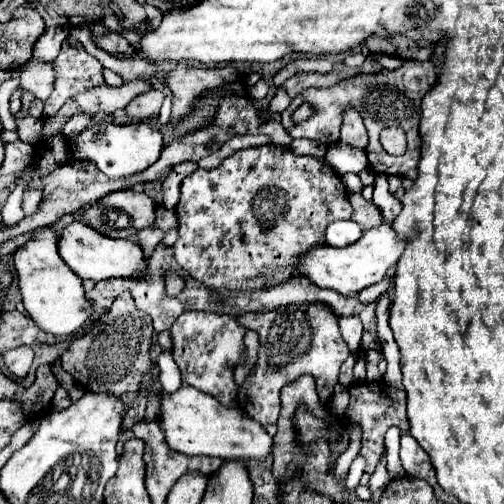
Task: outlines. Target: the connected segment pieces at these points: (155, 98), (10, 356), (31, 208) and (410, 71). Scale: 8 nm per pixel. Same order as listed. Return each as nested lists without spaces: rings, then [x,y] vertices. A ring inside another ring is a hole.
[[[154,90],[154,92],[146,92],[142,96],[136,96],[128,106],[126,106],[126,112],[128,116],[136,118],[138,122],[144,122],[144,120],[154,120],[158,118],[160,114],[160,106],[164,102],[164,92],[160,90]]]
[[[18,346],[3,353],[3,361],[11,374],[16,378],[24,378],[32,366],[34,352],[30,346]]]
[[[24,192],[24,212],[26,212],[26,216],[36,212],[38,202],[40,202],[40,192]]]
[[[404,60],[404,64],[398,70],[390,70],[390,72],[378,72],[378,74],[356,74],[352,78],[346,78],[330,88],[308,88],[302,94],[298,94],[290,106],[282,112],[282,126],[290,132],[292,138],[306,138],[322,142],[322,144],[334,144],[338,142],[338,128],[344,116],[346,108],[354,108],[356,112],[360,112],[368,136],[370,136],[370,146],[368,146],[368,160],[370,160],[370,170],[378,172],[378,174],[406,174],[410,168],[416,168],[420,162],[420,146],[422,146],[422,138],[418,132],[418,122],[420,122],[420,114],[422,114],[422,98],[424,94],[438,82],[438,74],[436,74],[436,64],[432,60],[420,62],[420,60]],[[302,102],[310,102],[316,112],[312,118],[308,118],[306,122],[294,124],[290,114],[292,110],[296,110]],[[390,126],[400,126],[404,128],[404,132],[408,134],[408,154],[404,156],[390,156],[382,144],[380,144],[380,132],[384,128]]]

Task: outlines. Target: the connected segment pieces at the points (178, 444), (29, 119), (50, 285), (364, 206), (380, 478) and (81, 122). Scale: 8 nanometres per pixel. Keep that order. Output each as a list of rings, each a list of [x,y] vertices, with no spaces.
[[[182,386],[174,394],[162,394],[160,424],[170,448],[182,454],[206,454],[222,460],[266,460],[274,452],[274,438],[266,428],[246,416],[240,408],[226,408],[214,396]]]
[[[21,110],[12,115],[18,126],[19,138],[26,143],[34,144],[42,132],[43,122],[41,122],[41,119],[34,119],[35,117],[31,115],[24,116]]]
[[[50,228],[34,230],[36,238],[18,248],[14,252],[14,270],[18,274],[18,286],[24,298],[24,308],[28,310],[30,318],[46,332],[56,336],[70,336],[78,332],[86,320],[92,318],[94,306],[86,298],[86,290],[82,280],[64,264],[64,260],[56,252],[58,234],[50,232]]]
[[[352,194],[350,204],[354,206],[352,220],[356,220],[362,230],[370,230],[370,228],[374,228],[374,226],[378,226],[382,222],[382,216],[380,216],[378,208],[372,202],[364,200],[362,194]]]
[[[386,452],[382,454],[372,478],[370,478],[370,490],[372,490],[372,502],[378,502],[378,498],[382,496],[386,484],[390,482],[390,476],[386,472]]]
[[[78,113],[67,121],[63,128],[63,133],[67,137],[74,137],[78,135],[84,128],[87,123],[90,121],[91,117],[84,113]]]

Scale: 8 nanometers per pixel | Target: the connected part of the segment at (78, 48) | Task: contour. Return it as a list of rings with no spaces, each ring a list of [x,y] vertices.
[[[66,38],[56,58],[56,86],[44,102],[44,116],[54,116],[68,98],[100,84],[104,84],[100,62],[96,62],[80,42]]]

